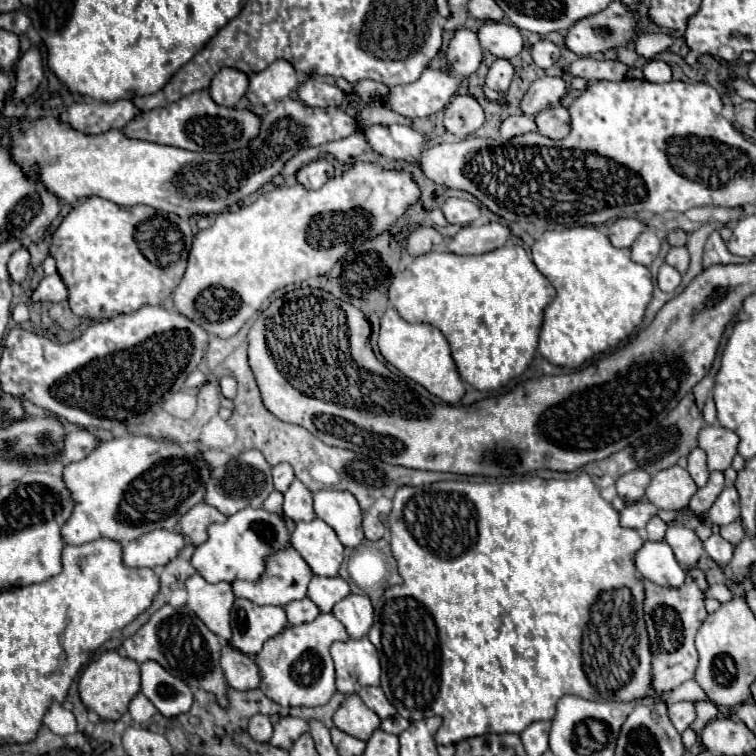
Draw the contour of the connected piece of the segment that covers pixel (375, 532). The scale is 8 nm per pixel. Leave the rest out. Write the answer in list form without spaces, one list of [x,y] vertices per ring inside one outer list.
[[[365,513],[365,515],[363,515],[363,533],[365,533],[365,537],[367,537],[369,541],[377,541],[377,539],[383,537],[385,527],[383,527],[383,523],[379,521],[379,517],[375,517],[375,515],[371,515],[371,513]]]

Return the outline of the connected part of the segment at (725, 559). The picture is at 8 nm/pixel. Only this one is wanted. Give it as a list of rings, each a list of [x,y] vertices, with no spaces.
[[[711,535],[703,545],[705,545],[707,555],[719,565],[729,563],[733,557],[733,545],[729,541],[725,541],[721,535]]]

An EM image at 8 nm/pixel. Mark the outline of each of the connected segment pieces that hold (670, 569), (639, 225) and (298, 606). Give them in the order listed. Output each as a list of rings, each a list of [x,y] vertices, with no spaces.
[[[647,541],[635,555],[637,571],[643,579],[671,589],[679,589],[685,583],[687,571],[675,561],[671,547],[665,541]]]
[[[631,217],[631,219],[617,219],[607,227],[607,235],[615,247],[631,247],[633,241],[643,233],[645,225],[643,221]]]
[[[301,599],[301,601],[291,601],[287,603],[285,607],[285,613],[287,613],[287,619],[291,625],[301,625],[301,623],[309,623],[313,621],[321,611],[319,607],[311,601],[311,599]]]

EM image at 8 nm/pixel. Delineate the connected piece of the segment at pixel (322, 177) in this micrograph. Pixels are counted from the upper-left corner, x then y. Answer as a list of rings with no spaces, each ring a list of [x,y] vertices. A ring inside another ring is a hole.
[[[319,157],[297,171],[297,181],[307,189],[321,189],[333,177],[333,173],[333,163],[325,157]]]

